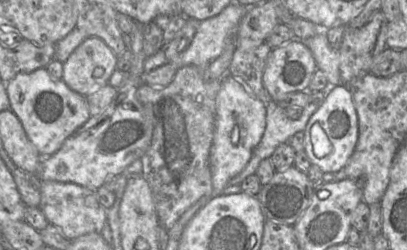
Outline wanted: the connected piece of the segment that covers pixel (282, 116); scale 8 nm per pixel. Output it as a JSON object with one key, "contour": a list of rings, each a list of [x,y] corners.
{"contour":[[[270,100],[266,105],[266,128],[263,136],[248,164],[228,185],[240,185],[248,176],[255,174],[260,162],[269,159],[279,145],[289,143],[290,138],[297,132],[304,132],[309,119],[321,106],[310,102],[303,108],[300,118],[292,120],[287,117],[285,108],[280,107],[274,100]]]}

